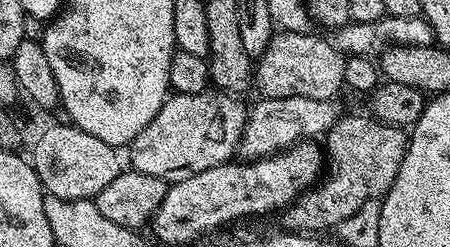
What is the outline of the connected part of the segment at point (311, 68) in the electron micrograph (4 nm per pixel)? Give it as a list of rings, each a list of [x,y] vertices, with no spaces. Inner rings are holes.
[[[277,31],[274,32],[273,38],[271,39],[271,43],[267,43],[267,51],[263,51],[263,55],[261,57],[256,58],[255,61],[255,89],[258,89],[259,92],[261,92],[260,96],[262,98],[267,98],[267,97],[274,97],[275,99],[287,99],[288,97],[302,97],[303,99],[319,99],[320,101],[332,101],[334,98],[336,98],[338,95],[336,94],[337,92],[342,92],[342,90],[345,89],[345,80],[343,79],[343,67],[345,66],[345,59],[346,59],[346,54],[342,52],[342,50],[338,49],[336,44],[332,40],[329,41],[325,37],[316,37],[315,34],[313,34],[313,31]]]

